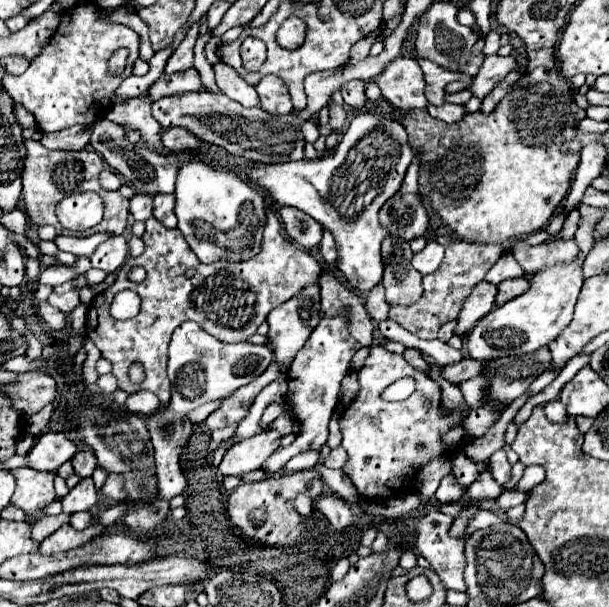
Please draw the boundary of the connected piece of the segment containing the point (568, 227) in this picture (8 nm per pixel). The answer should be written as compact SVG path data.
M575 208L569 213L569 216L563 225L563 228L559 232L558 238L562 240L573 239L574 234L578 228L579 220L580 212L578 208Z

